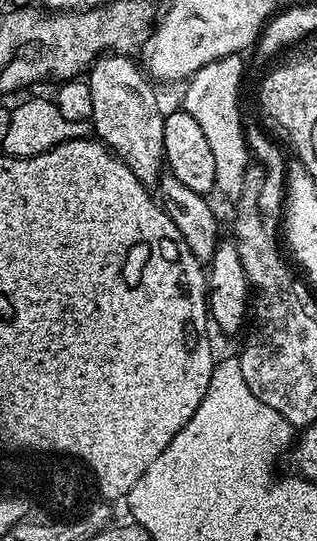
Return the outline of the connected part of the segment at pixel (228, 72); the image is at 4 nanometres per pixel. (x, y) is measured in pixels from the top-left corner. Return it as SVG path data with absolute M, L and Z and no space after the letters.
M230 54L228 58L205 64L189 79L190 85L195 85L193 113L197 124L201 124L201 132L205 132L205 140L209 140L213 161L217 163L215 190L223 193L228 200L241 196L243 177L248 163L252 161L245 133L245 119L239 115L239 85L243 82L243 60L240 55Z

